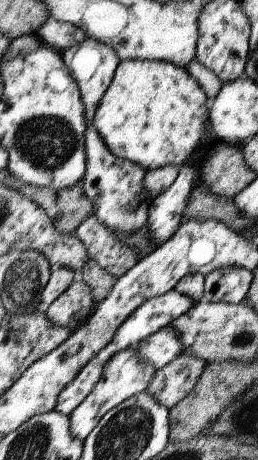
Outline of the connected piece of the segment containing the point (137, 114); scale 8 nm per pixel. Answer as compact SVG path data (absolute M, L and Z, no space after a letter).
M126 59L120 63L111 87L100 99L92 125L115 156L132 161L146 171L170 165L180 166L184 161L193 160L201 150L204 131L208 128L209 104L210 100L201 85L186 68L168 61Z

